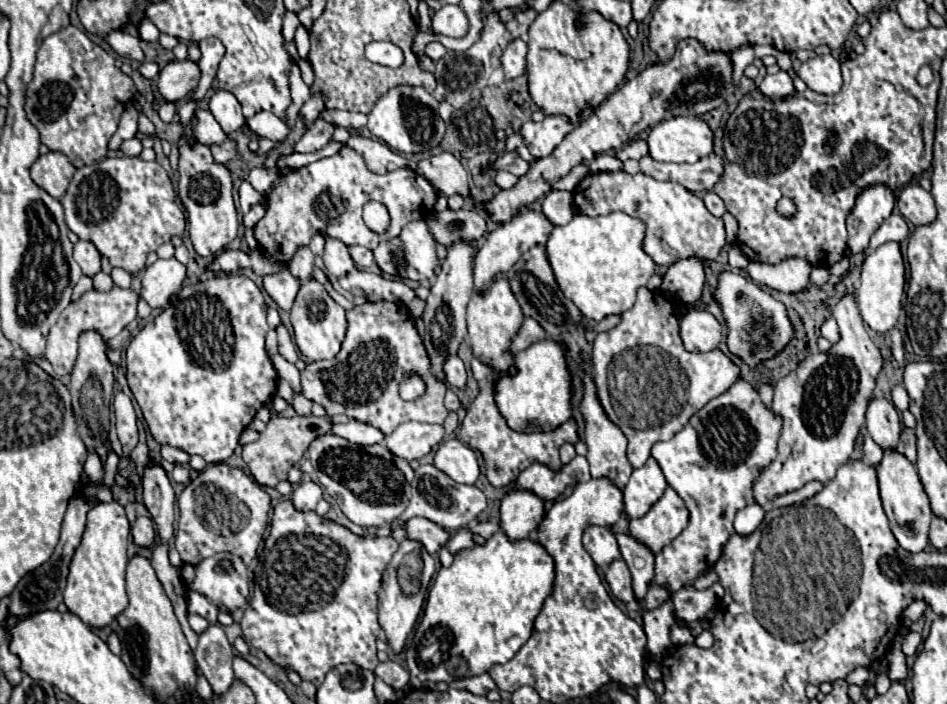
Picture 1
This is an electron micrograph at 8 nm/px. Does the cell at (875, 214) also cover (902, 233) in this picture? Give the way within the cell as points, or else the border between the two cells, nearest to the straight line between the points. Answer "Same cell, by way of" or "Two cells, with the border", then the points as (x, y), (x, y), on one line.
Two cells, with the border (869, 250), (870, 237), (896, 211)

